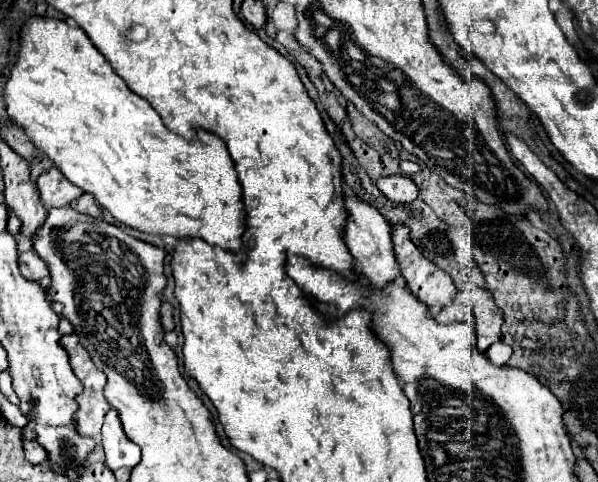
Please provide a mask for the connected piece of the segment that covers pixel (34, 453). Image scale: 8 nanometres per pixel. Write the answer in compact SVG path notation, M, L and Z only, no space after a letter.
M26 424L22 430L24 430L24 452L26 452L26 456L28 456L28 462L32 462L32 464L44 462L44 460L48 458L48 454L46 454L46 450L36 442L34 430L32 430L28 424Z

